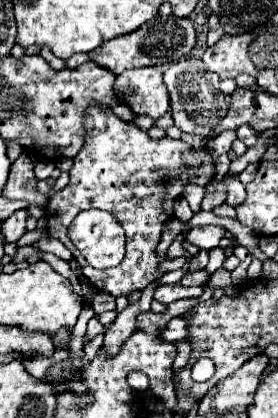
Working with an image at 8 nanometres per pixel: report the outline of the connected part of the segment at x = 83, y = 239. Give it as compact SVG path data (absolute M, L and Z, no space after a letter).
M81 211L69 225L69 237L95 269L115 267L123 259L123 229L111 213Z

